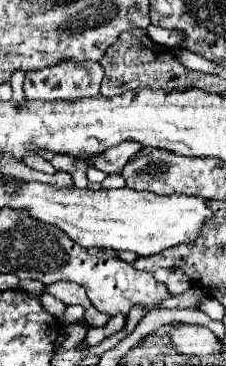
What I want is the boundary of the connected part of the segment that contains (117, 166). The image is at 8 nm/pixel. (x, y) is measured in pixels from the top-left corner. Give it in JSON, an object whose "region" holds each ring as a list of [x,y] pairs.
{"region":[[[121,142],[119,146],[113,146],[111,150],[105,150],[101,156],[97,156],[93,166],[105,174],[119,174],[123,166],[131,160],[131,156],[139,150],[141,148],[135,142]]]}

